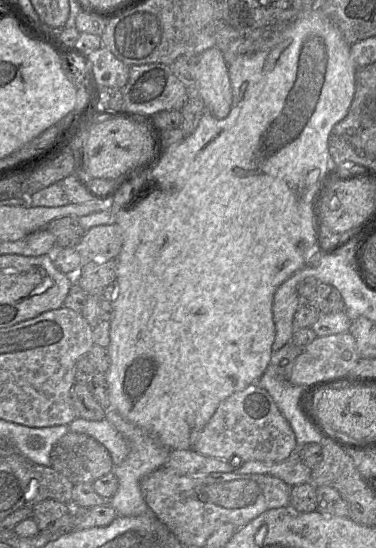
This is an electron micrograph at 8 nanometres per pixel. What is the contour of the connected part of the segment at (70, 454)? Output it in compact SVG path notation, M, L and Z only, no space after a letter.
M71 431L56 442L50 456L51 467L74 485L92 483L114 467L104 445L89 435Z

